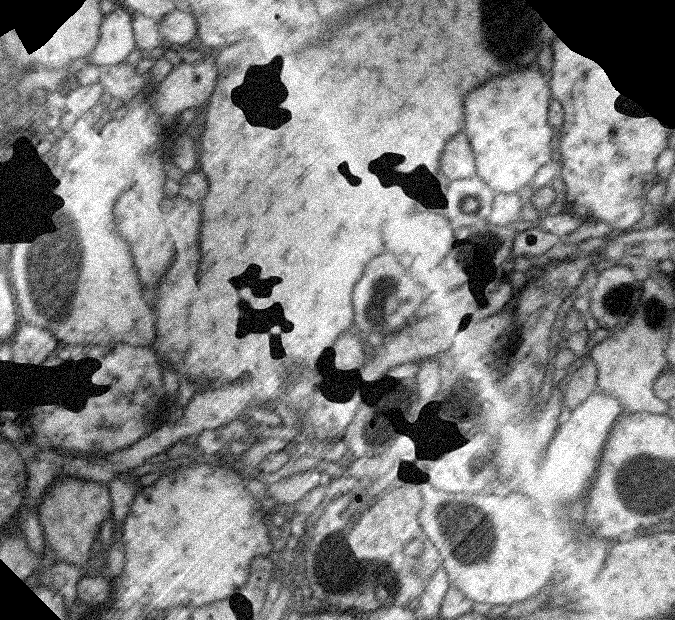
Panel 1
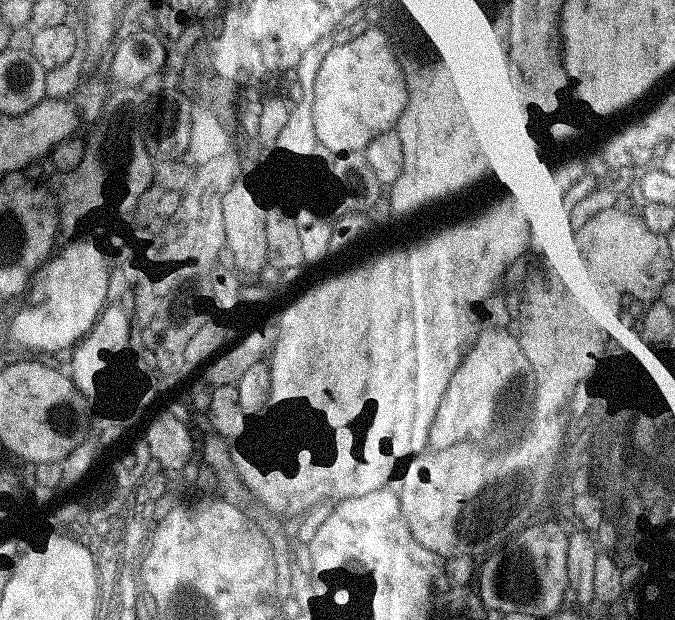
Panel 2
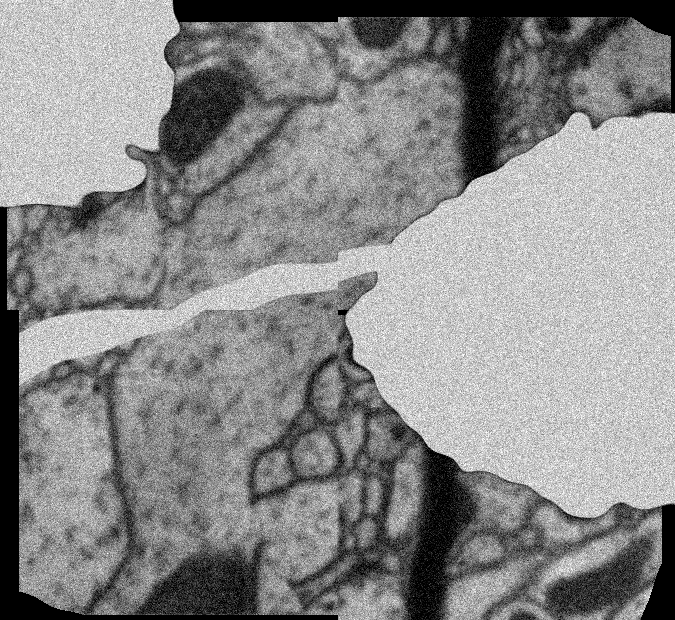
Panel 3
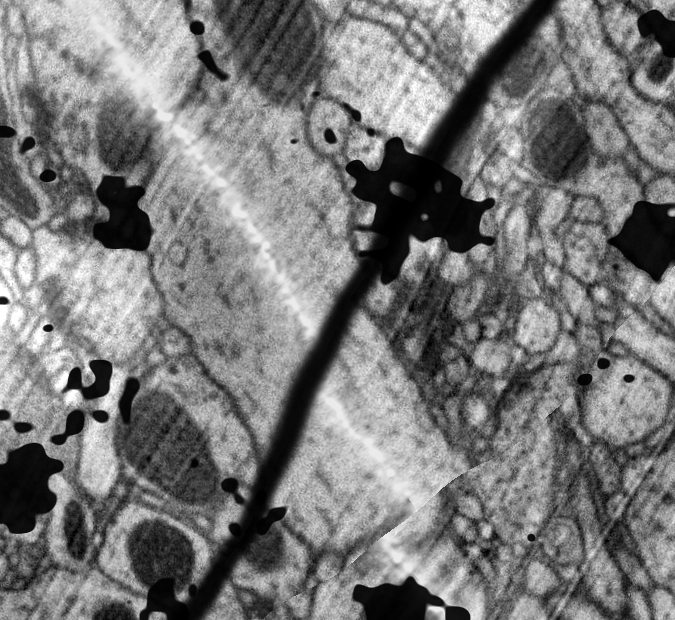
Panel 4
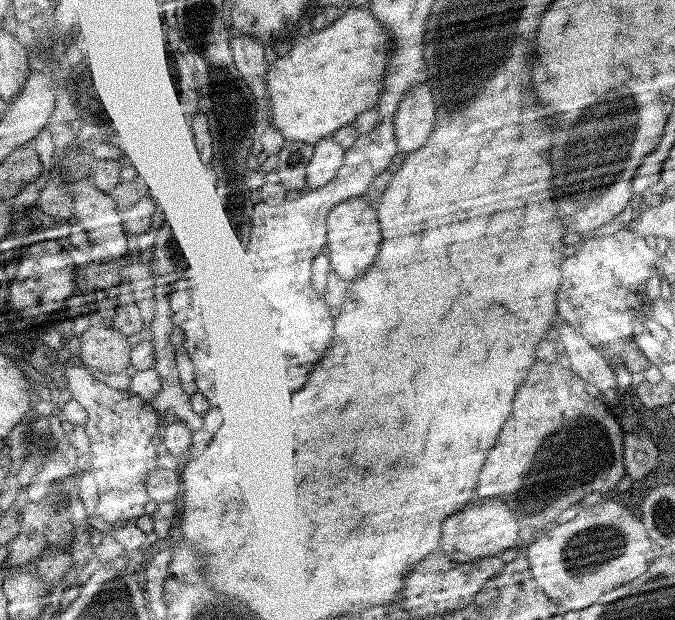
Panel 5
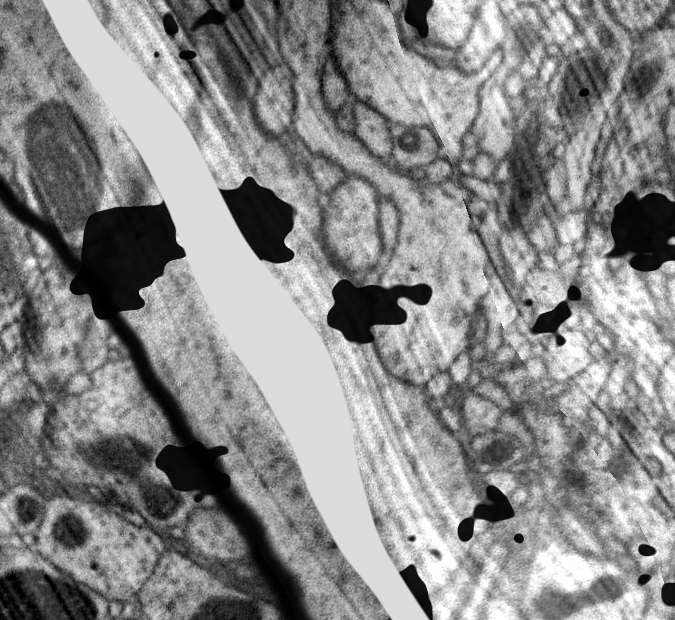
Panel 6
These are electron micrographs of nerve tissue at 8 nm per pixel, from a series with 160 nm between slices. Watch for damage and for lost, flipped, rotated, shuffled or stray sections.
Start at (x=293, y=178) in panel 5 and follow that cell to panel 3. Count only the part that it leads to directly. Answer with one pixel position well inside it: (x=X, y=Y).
(x=345, y=493)

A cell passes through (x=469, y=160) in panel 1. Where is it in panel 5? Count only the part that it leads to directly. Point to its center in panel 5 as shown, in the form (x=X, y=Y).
(x=415, y=118)

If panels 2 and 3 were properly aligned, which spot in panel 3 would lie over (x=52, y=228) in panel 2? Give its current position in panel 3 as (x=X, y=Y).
(x=515, y=497)

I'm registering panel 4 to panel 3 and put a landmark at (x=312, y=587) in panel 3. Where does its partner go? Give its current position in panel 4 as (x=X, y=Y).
(x=392, y=23)

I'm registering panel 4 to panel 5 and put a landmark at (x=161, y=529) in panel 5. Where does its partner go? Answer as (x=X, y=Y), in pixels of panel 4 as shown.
(x=476, y=542)

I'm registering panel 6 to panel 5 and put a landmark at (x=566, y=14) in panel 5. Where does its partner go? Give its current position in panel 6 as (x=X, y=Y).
(x=146, y=0)

